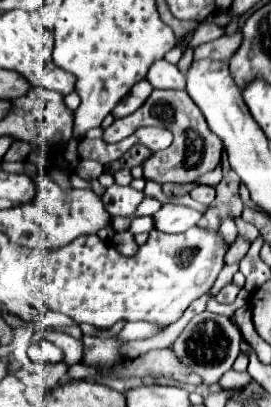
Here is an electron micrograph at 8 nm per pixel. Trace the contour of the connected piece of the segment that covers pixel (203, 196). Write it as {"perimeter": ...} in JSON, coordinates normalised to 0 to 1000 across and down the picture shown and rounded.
{"perimeter":[[[716,457],[701,482],[723,491],[723,496],[745,496],[745,501],[775,501],[790,491],[790,462],[782,457]]]}

